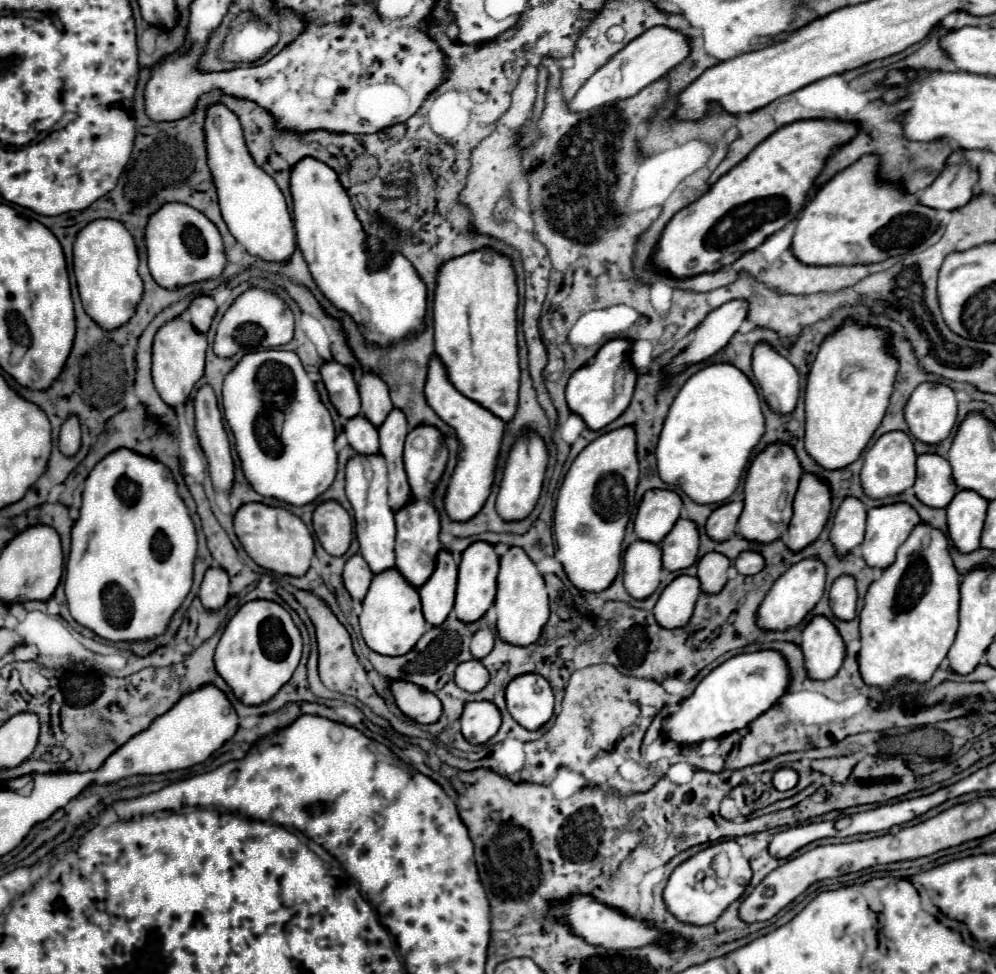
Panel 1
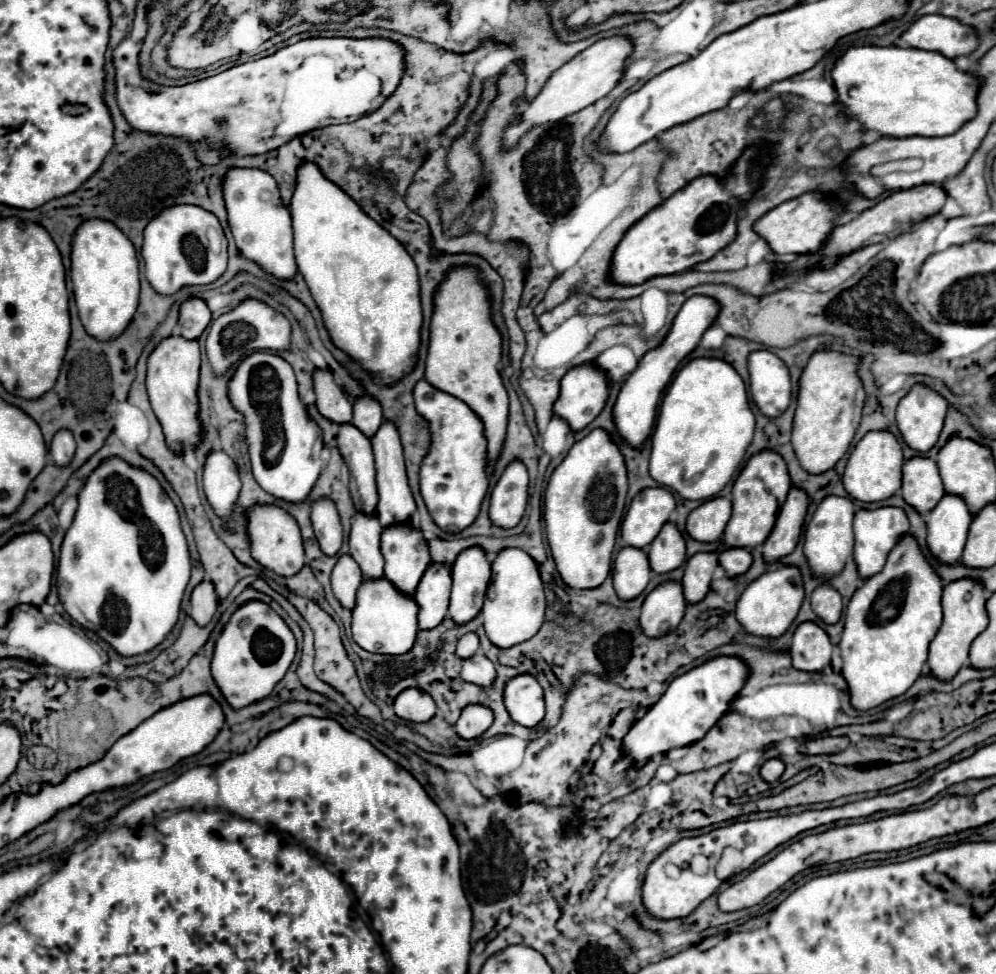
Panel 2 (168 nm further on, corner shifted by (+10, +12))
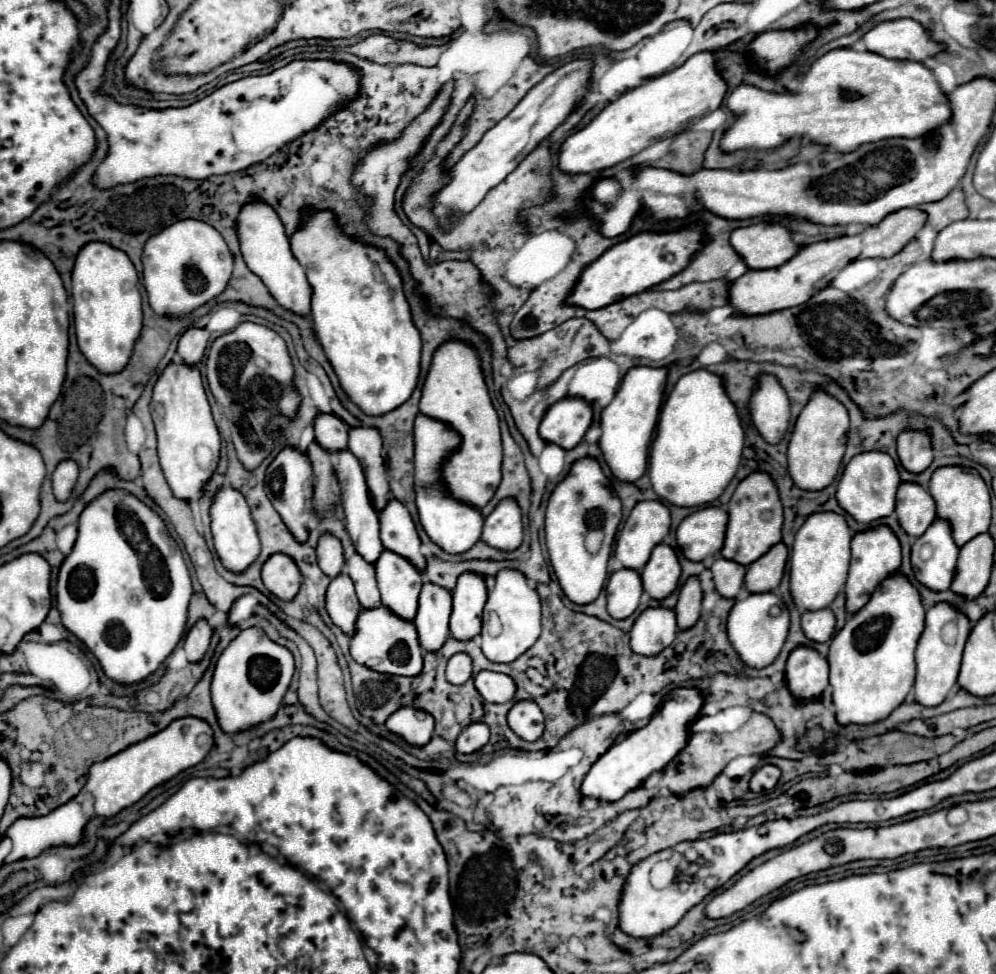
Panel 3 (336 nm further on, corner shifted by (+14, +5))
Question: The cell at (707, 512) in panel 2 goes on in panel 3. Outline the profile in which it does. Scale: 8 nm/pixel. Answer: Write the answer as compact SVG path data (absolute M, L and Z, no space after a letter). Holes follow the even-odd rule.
M706 506L686 516L678 530L676 540L682 554L688 560L704 560L708 554L716 554L722 548L728 514L722 508Z

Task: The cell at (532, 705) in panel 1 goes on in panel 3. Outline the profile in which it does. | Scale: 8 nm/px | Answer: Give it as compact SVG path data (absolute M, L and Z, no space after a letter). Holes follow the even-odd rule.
M520 700L508 712L508 726L528 742L534 742L544 732L544 714L534 700Z

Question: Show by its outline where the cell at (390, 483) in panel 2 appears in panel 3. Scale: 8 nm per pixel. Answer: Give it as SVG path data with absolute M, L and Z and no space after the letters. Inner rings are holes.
M390 498L388 504L378 514L380 514L380 540L384 548L408 558L418 570L424 570L426 560L420 554L420 538L408 508L400 500Z

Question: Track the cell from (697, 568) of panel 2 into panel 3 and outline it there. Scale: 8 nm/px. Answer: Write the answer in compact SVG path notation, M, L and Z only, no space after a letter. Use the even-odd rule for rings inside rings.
M690 576L684 586L680 588L678 604L676 604L676 620L678 628L686 630L686 626L694 626L694 622L700 618L702 610L702 590L698 576Z

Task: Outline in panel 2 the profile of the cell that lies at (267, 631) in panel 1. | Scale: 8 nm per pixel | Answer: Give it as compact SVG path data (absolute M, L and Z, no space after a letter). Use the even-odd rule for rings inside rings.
M262 601L242 605L224 627L216 641L212 657L212 675L224 699L234 709L242 709L266 699L272 689L284 679L288 667L296 657L296 639L288 625Z

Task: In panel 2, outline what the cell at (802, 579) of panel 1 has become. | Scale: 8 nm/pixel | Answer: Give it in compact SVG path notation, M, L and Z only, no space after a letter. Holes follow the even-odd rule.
M772 567L764 575L760 575L746 591L740 595L736 603L736 619L750 631L750 635L758 637L780 637L784 635L792 621L798 615L798 609L802 605L804 591L802 591L802 577L796 567Z

